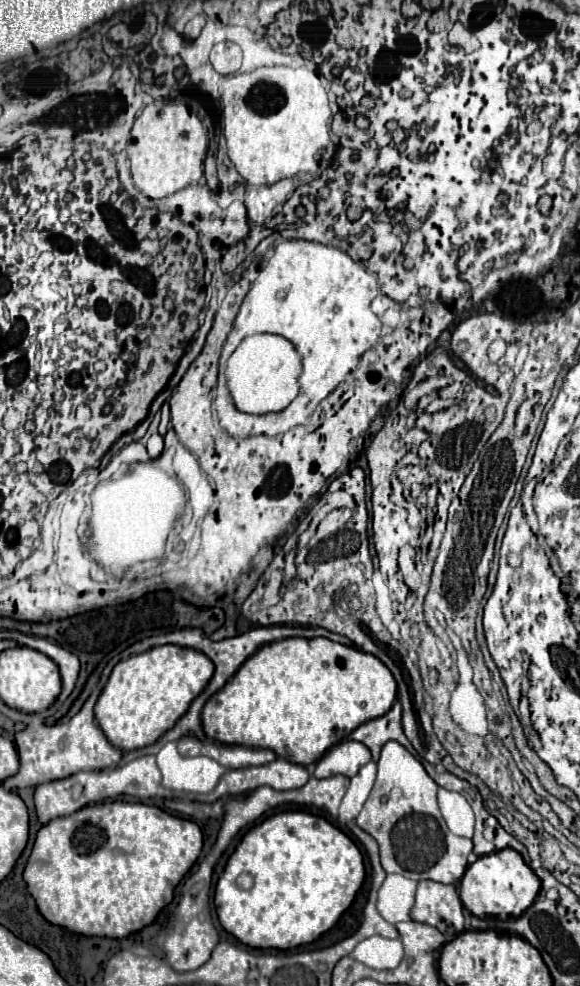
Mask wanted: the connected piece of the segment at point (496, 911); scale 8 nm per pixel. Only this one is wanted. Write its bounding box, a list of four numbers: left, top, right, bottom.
[459,849,541,919]

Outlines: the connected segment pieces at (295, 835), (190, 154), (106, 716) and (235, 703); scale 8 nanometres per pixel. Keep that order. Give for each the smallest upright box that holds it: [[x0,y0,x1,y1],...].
[[215,811,365,949],[127,103,207,199],[95,645,213,751],[201,637,397,765]]

